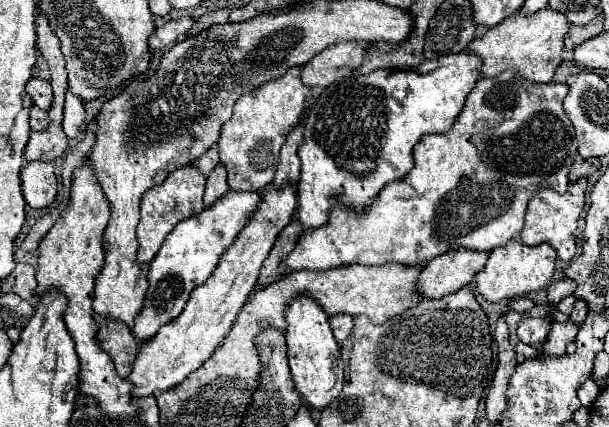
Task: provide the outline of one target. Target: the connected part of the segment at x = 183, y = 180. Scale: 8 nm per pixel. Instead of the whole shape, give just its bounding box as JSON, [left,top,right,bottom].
[137,166,205,262]

